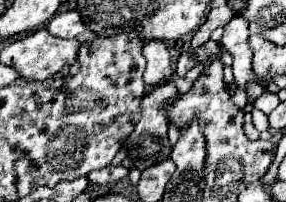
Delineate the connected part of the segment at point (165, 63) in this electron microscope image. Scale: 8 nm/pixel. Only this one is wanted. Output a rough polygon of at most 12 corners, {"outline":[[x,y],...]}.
{"outline":[[147,41],[143,81],[155,89],[167,81],[183,83],[171,67],[171,55],[161,41]]}

